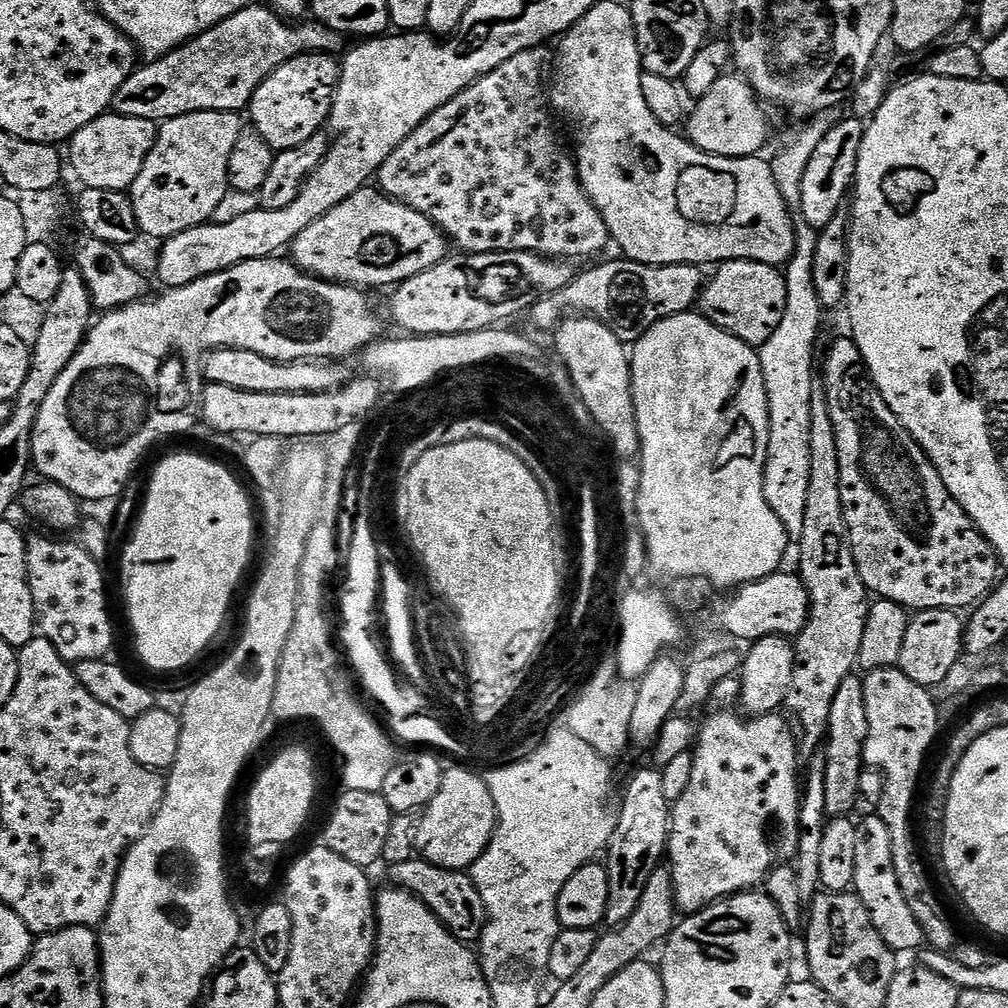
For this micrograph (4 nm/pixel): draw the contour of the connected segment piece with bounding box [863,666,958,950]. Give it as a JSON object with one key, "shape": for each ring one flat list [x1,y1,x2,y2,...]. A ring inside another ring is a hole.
{"shape":[[899,666,869,672,863,677,863,681,868,723,864,763,869,769,884,776,884,793,878,815,890,830,898,886,902,886,902,894,906,894,906,902,910,902,910,911,922,926,925,941,933,948,955,949,958,943,956,928,944,917,944,912,928,885,924,868,916,861,916,844,912,841,912,803,916,800,916,787,924,772,924,759,940,728,940,716,936,713,937,701,929,689,918,686,918,682,910,682,910,678,906,678]]}

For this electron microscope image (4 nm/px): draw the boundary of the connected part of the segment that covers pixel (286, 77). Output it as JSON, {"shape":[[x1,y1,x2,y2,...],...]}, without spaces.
{"shape":[[327,54,295,56,274,70,258,86,250,105,251,127,276,152,302,146,306,138,321,131,332,115,332,100,340,84,340,64]]}

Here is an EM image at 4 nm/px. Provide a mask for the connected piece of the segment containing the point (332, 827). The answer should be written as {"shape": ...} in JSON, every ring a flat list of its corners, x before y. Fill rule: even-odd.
{"shape":[[344,790,341,793,332,808,332,817,324,828,323,847,346,858,346,862,354,862,354,866,362,869,367,869,368,864,379,865,384,855,386,834,390,834,390,822,394,815,392,807,380,792]]}

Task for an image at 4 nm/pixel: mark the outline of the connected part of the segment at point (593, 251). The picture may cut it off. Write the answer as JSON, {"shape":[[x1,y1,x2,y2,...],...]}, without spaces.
{"shape":[[541,46,522,50,522,54,516,54,514,58,502,62,502,66,498,66,498,70,486,74,480,80,475,80,469,88,462,90,462,94,458,94,453,100,446,102,438,110,434,110,434,114,430,114,430,118,423,120,408,135,406,142,402,142,402,146,398,146,398,150,394,150,394,154,390,154,390,158,386,158,386,162,379,170,379,191,383,192,385,196,389,196,391,200,410,206,410,210,418,210,418,214,433,220,449,241,455,247,456,244,460,247,457,249,461,253,534,252,537,256,577,262,576,260,588,260,591,256,598,255,604,247,609,247,610,237,606,230,606,222,602,218,602,214,598,214,594,202,581,186,580,173,576,171,573,153,569,149,568,152,564,149,564,144,560,141,559,134,556,133,556,124,552,121,554,112,550,107,549,93,546,91,546,80,544,84,544,67,547,64,549,67,550,64,550,52,548,56,546,49,547,47]]}

